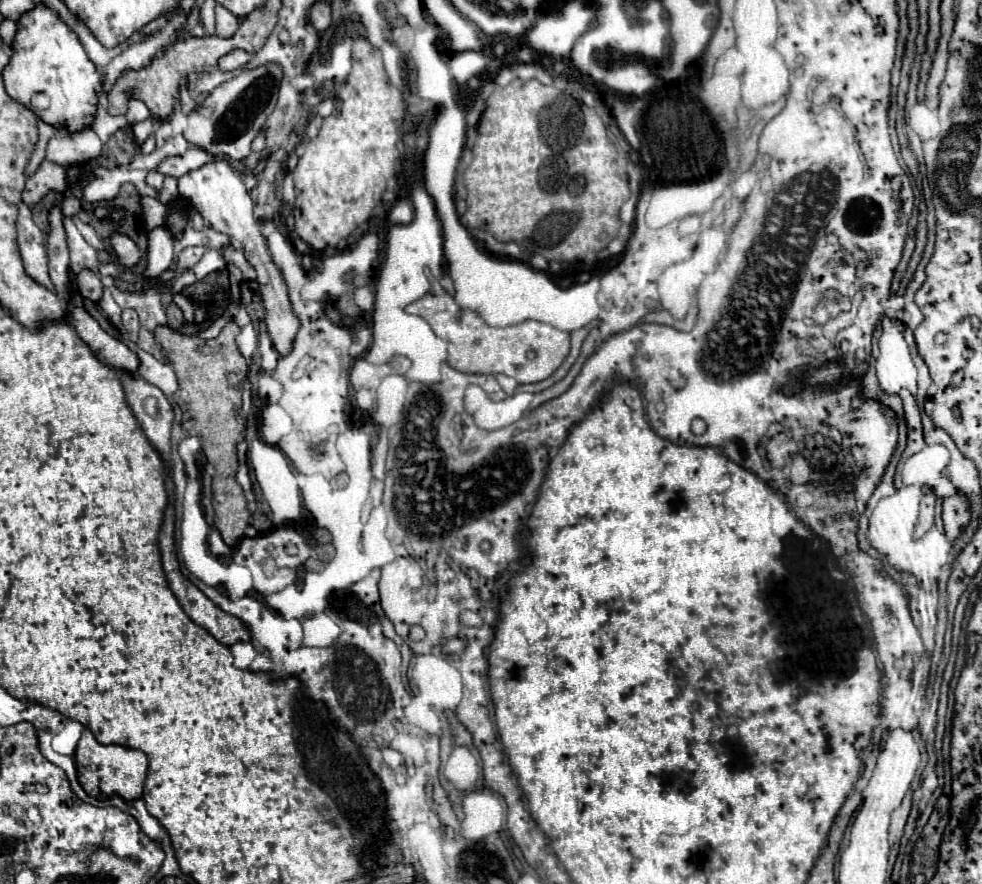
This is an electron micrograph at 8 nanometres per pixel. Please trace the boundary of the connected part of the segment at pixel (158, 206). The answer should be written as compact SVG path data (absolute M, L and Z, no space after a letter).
M141 197L141 207L143 207L143 217L145 217L145 227L147 231L161 227L165 223L167 207L155 199L155 197Z

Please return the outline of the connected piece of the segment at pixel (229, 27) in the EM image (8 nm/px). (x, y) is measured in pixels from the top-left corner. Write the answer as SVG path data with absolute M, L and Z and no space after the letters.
M217 5L215 13L217 13L217 37L229 39L229 35L235 35L235 31L239 27L239 19L221 5Z

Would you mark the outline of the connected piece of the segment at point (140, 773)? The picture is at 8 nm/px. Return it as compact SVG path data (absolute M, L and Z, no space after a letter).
M83 729L75 749L75 761L79 769L79 781L89 795L103 799L115 793L125 801L139 799L143 795L143 783L145 783L147 765L149 765L147 755L143 751L123 747L123 745L101 745L89 729Z

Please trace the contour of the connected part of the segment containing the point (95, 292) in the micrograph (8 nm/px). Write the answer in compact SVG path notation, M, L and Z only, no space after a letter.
M79 271L75 275L75 283L77 283L77 291L81 293L81 297L87 297L95 303L101 299L103 285L101 285L99 275L95 275L93 271Z

